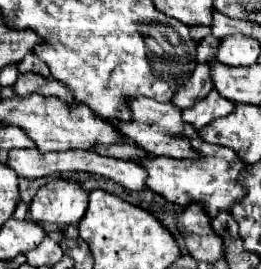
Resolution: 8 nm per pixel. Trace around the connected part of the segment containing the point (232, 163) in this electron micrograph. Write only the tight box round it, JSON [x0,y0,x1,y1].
[134,138,245,216]

